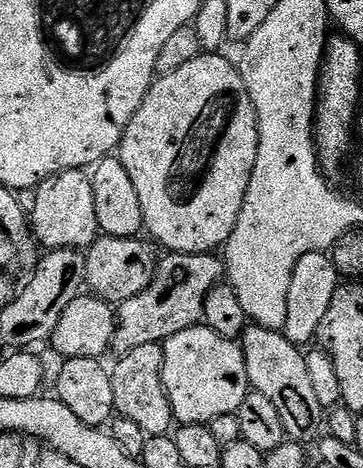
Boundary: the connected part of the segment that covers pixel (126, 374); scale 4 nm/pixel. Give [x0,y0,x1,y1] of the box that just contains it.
[110,343,174,435]

